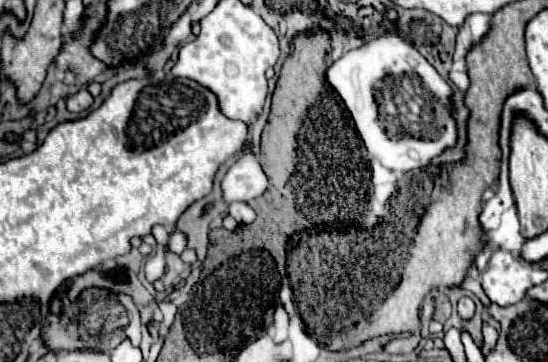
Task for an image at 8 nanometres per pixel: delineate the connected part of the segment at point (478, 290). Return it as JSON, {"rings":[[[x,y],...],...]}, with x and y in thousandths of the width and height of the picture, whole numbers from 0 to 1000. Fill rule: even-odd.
{"rings":[[[852,768],[849,779],[845,779],[845,790],[841,796],[849,796],[849,801],[856,801],[856,807],[863,807],[878,834],[881,834],[881,845],[892,845],[896,840],[896,829],[885,818],[885,807],[881,807],[881,796],[878,796],[878,785],[867,773],[867,768]]]}

